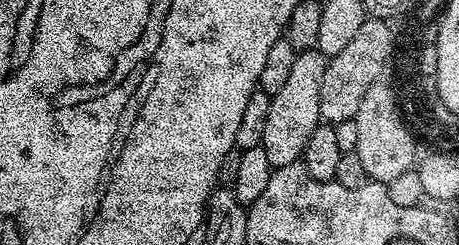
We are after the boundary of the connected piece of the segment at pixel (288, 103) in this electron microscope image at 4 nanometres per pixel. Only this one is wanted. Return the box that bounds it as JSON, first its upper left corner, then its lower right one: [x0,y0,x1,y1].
[260,48,327,169]

